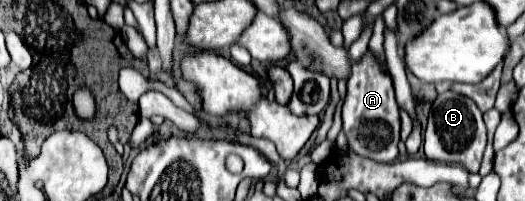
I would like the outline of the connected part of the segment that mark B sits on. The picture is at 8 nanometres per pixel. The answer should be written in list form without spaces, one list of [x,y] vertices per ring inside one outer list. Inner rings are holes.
[[[446,91],[436,97],[436,101],[430,107],[428,127],[426,127],[426,157],[432,161],[444,161],[444,163],[458,163],[470,173],[480,171],[482,155],[486,149],[486,127],[482,121],[482,111],[478,105],[468,99],[466,95],[460,95],[456,91]]]

